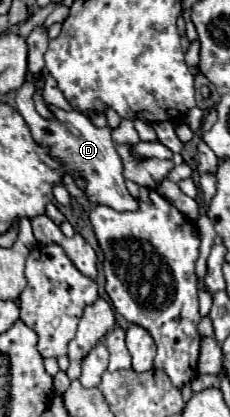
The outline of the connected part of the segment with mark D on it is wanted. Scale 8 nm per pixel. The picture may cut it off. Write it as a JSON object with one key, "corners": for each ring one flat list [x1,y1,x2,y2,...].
{"corners":[[24,83,18,91,16,91,16,109,18,113,24,117,26,125,30,127,34,139,38,143,48,145,50,155,60,161,68,171,72,171,74,175,80,175,86,179,86,197,94,203,102,203,108,205,116,211,132,211,138,207,138,201,134,197,130,197,126,185,124,185,124,175,122,175,122,161,114,149,114,141,110,137,111,129,107,127,94,127,86,115,78,113,78,111,62,111,50,105,52,113,56,115,54,119,44,119,38,115,38,111,34,109,34,85,32,83]]}

